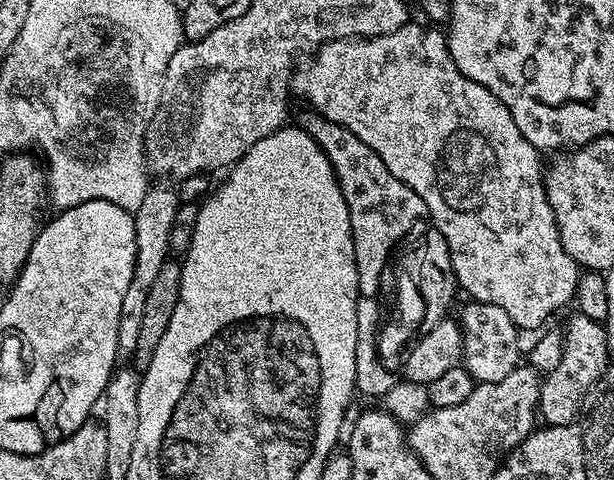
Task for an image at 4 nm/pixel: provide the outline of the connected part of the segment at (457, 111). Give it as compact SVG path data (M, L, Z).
M407 23L402 25L398 31L393 31L392 34L384 34L379 37L366 37L363 42L349 45L348 42L336 42L336 47L342 47L342 49L330 49L330 51L324 51L319 48L316 53L318 58L318 77L314 77L310 81L310 101L314 104L313 112L319 117L326 118L327 121L336 123L340 127L344 127L348 131L352 131L352 135L356 135L360 139L364 139L364 143L368 143L368 147L372 147L380 159L384 159L384 167L388 167L388 171L392 171L392 175L396 175L396 179L403 181L408 187L412 187L412 191L416 191L416 195L420 195L420 199L424 199L426 204L426 211L431 221L433 228L444 230L446 234L446 242L448 243L448 249L452 255L452 267L456 271L458 276L458 283L463 294L467 298L482 303L496 303L496 307L504 307L504 311L508 311L508 319L512 319L515 325L519 329L522 328L534 328L545 326L550 316L553 315L557 309L562 309L566 304L571 304L574 301L574 292L578 286L578 274L580 272L580 266L572 259L572 255L568 255L568 251L564 251L564 243L560 243L560 231L558 230L558 224L556 219L552 215L552 207L548 203L548 195L546 194L546 182L544 180L544 163L541 162L539 150L532 147L532 143L528 143L528 139L524 139L524 135L520 135L520 127L516 127L516 119L512 119L510 109L504 107L504 103L500 103L500 99L496 99L496 95L492 95L492 91L488 91L484 87L480 87L480 83L476 83L472 79L468 79L458 68L456 63L452 59L450 49L446 45L446 34L441 28L430 27L434 29L425 29L422 25L414 25L414 23Z

